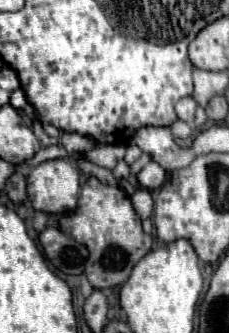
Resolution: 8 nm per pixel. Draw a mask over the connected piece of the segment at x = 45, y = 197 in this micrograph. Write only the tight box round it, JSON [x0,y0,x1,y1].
[27,160,79,214]

